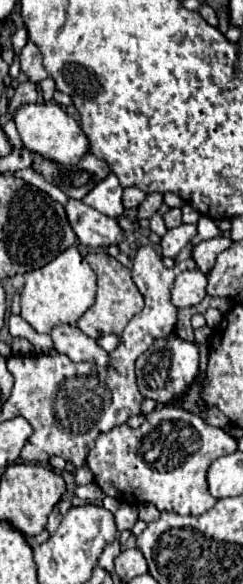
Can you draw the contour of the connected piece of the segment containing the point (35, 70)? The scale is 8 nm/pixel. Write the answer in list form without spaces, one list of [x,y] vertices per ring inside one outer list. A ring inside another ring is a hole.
[[[28,41],[28,45],[20,53],[20,67],[28,75],[28,79],[34,83],[40,83],[48,77],[44,65],[42,65],[42,53],[38,51],[38,47],[32,41]]]

